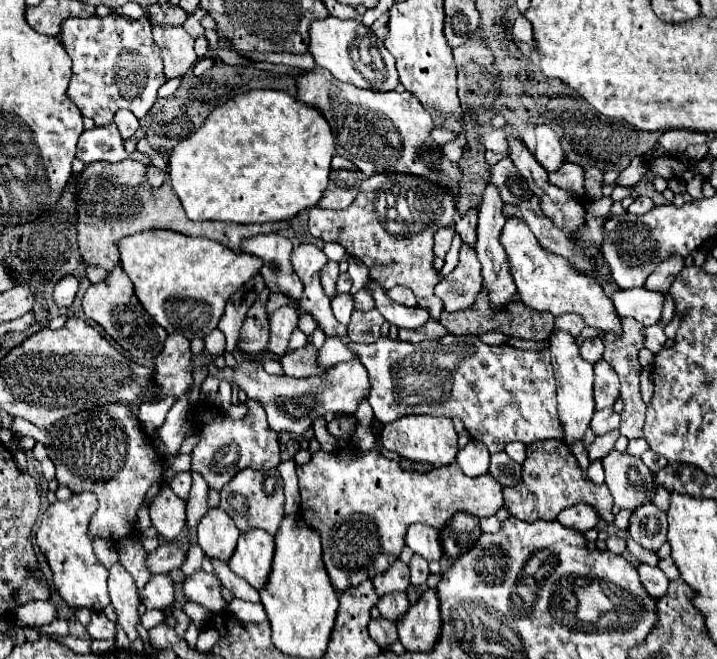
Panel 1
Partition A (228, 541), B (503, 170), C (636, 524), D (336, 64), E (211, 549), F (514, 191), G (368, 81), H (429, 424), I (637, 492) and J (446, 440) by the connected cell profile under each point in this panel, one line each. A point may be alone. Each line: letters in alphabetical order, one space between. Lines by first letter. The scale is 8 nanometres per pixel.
A E
B F
C
D G
H J
I

